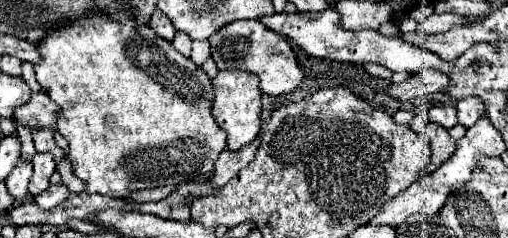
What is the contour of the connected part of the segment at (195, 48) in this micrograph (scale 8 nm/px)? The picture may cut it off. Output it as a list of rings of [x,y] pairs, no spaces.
[[[194,42],[194,44],[192,44],[190,60],[192,60],[196,66],[202,66],[208,58],[210,58],[210,44],[208,44],[208,42]]]

